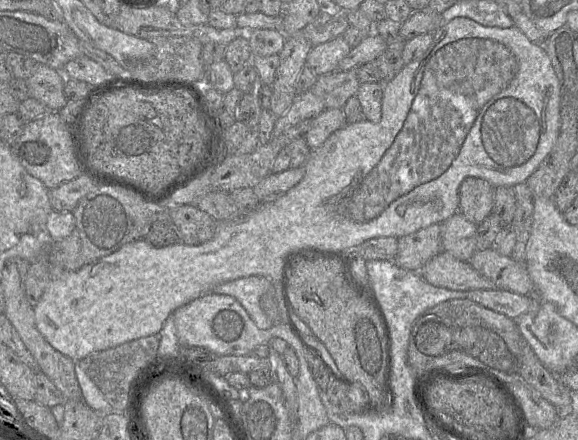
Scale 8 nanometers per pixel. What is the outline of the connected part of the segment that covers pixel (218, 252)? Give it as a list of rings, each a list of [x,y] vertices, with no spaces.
[[[457,17],[447,23],[442,21],[442,25],[433,32],[433,42],[426,53],[417,60],[404,65],[393,79],[384,84],[381,120],[378,123],[372,123],[366,119],[355,123],[346,123],[342,128],[333,132],[320,147],[311,150],[304,164],[305,174],[303,178],[284,195],[270,203],[261,203],[260,206],[249,212],[243,212],[243,215],[235,220],[217,222],[214,237],[203,244],[191,246],[178,242],[167,247],[154,247],[145,239],[141,239],[127,243],[116,252],[85,265],[77,271],[53,277],[33,307],[36,327],[53,348],[73,361],[80,361],[92,353],[158,334],[171,313],[201,296],[213,293],[212,291],[217,285],[259,275],[271,280],[279,280],[280,291],[282,291],[288,282],[287,261],[296,253],[317,250],[319,251],[317,254],[322,257],[344,255],[347,254],[346,250],[372,238],[389,236],[400,238],[432,224],[441,224],[459,211],[459,188],[461,183],[469,177],[482,178],[494,188],[513,187],[516,184],[526,182],[553,149],[559,130],[559,82],[543,45],[530,41],[514,25],[509,28],[487,27],[467,17]]]

